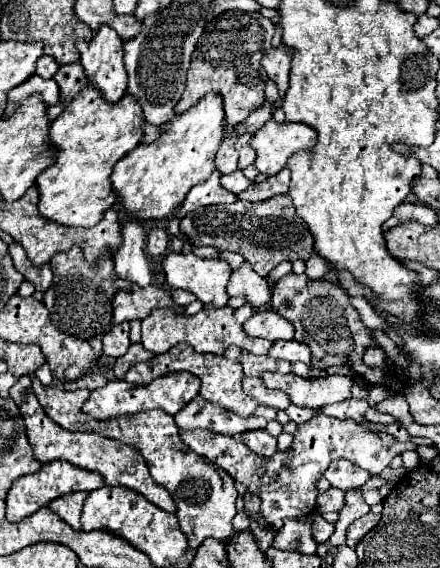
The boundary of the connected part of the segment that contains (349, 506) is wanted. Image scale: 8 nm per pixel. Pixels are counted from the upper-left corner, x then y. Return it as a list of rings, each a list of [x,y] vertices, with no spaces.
[[[350,489],[350,491],[346,491],[344,507],[340,509],[340,519],[336,521],[336,531],[334,531],[334,535],[328,539],[328,543],[332,543],[332,545],[344,545],[344,543],[346,543],[348,525],[350,525],[352,521],[356,521],[358,517],[362,517],[364,513],[368,513],[368,511],[370,511],[370,507],[368,507],[366,501],[362,499],[360,489]]]

